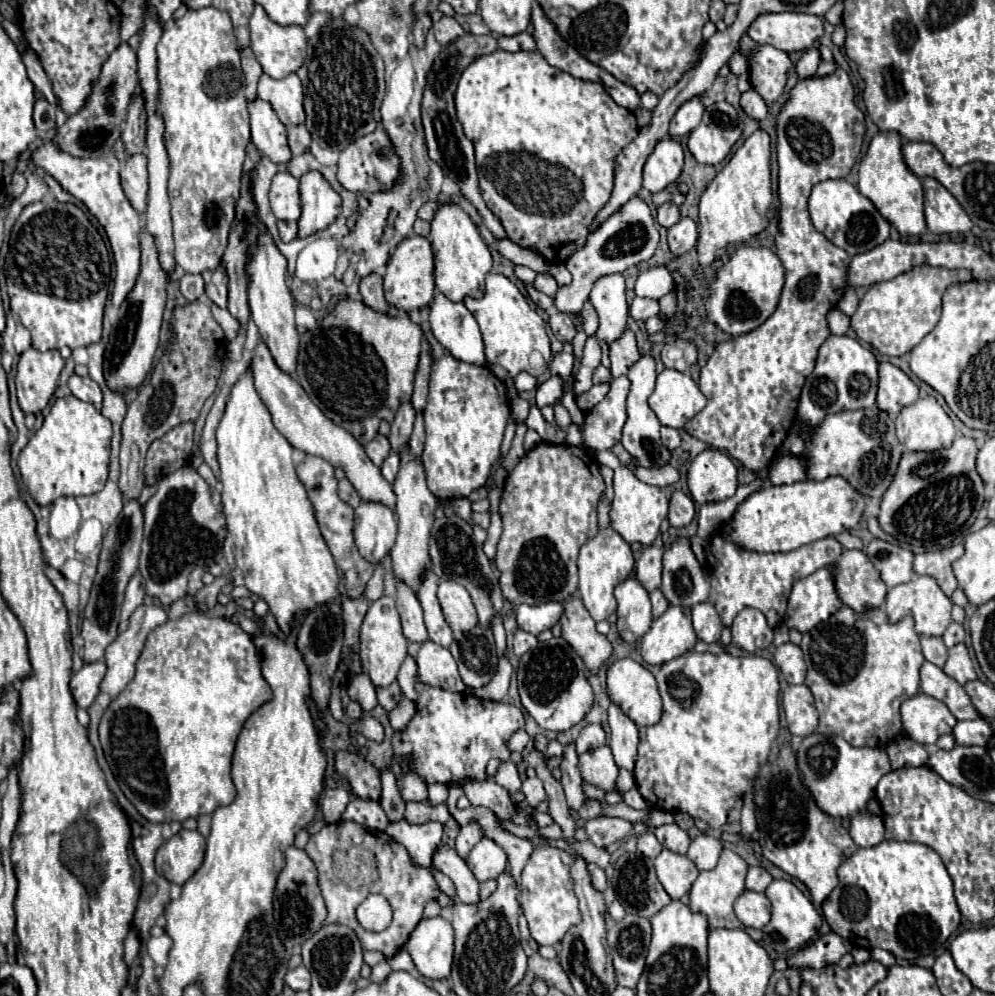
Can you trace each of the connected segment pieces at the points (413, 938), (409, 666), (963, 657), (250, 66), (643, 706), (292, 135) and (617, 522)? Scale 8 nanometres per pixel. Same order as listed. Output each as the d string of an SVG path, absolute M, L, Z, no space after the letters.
M441 916L423 918L411 932L403 950L411 954L415 968L425 978L447 978L454 953L454 930L451 922Z
M411 656L405 658L401 670L399 670L399 676L397 676L397 682L403 690L403 694L409 698L409 700L415 700L417 698L417 692L415 692L415 676L417 676L417 664Z
M957 644L957 646L953 646L949 650L949 658L947 658L945 666L943 666L943 672L949 674L951 678L955 678L959 684L965 684L967 680L977 678L965 644Z
M251 48L241 50L241 64L243 64L243 72L245 72L247 100L251 102L251 98L257 98L257 82L259 82L259 76L263 74L263 70L261 70L261 64L257 62L257 58L253 56Z
M631 658L615 660L607 672L607 690L611 700L637 724L637 726L653 726L661 718L661 696L657 690L655 676Z
M289 126L287 136L289 136L289 148L293 154L303 154L311 148L311 134L307 132L305 126Z
M604 450L597 453L597 462L610 467L614 472L613 482L615 482L615 500L611 504L611 526L623 536L625 542L641 542L643 546L653 544L655 536L659 534L659 526L663 518L667 518L667 496L661 488L649 486L645 482L639 482L635 478L633 470L617 460L617 456L610 450Z

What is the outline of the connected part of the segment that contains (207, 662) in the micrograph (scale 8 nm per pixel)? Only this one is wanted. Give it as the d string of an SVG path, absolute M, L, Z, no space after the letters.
M189 612L183 614L179 620L167 620L163 626L157 626L147 634L147 642L143 646L143 652L137 660L137 672L135 678L127 684L127 688L119 694L119 698L109 704L109 708L103 714L103 720L99 724L99 738L101 746L105 752L105 758L109 762L111 772L115 774L119 788L127 796L127 800L139 810L141 816L145 816L149 822L183 822L187 818L197 818L201 814L213 814L215 808L227 806L235 800L235 786L231 780L231 758L233 758L233 748L237 742L237 736L243 728L243 722L265 702L271 700L271 686L261 674L261 664L257 656L257 648L253 644L253 638L239 626L233 624L227 618L207 618L201 612Z

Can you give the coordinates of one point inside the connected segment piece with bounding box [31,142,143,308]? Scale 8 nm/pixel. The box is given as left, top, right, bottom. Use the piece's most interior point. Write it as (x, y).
(95, 182)

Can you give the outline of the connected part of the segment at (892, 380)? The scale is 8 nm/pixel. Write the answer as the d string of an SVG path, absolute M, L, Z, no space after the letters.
M889 362L879 364L879 392L877 406L895 418L903 406L909 406L917 400L919 388L917 384L897 366Z

